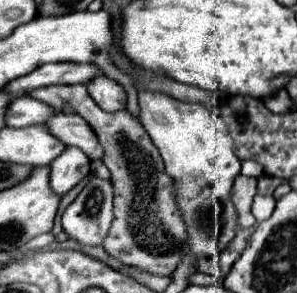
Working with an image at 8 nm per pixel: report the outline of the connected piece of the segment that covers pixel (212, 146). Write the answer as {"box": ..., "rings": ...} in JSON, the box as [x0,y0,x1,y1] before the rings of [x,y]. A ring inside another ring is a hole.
{"box":[137,87,241,257],"rings":[[[137,87],[137,93],[139,93],[139,121],[149,133],[149,137],[153,139],[155,147],[159,149],[167,175],[171,175],[175,181],[173,185],[175,197],[177,197],[177,205],[183,211],[183,219],[187,223],[191,253],[195,257],[197,255],[217,257],[225,247],[229,247],[229,243],[235,237],[235,231],[239,229],[235,219],[235,209],[229,199],[233,179],[235,175],[239,175],[241,169],[241,163],[233,153],[233,139],[229,139],[225,123],[203,103],[181,103],[171,95],[141,91],[141,87]]]}

